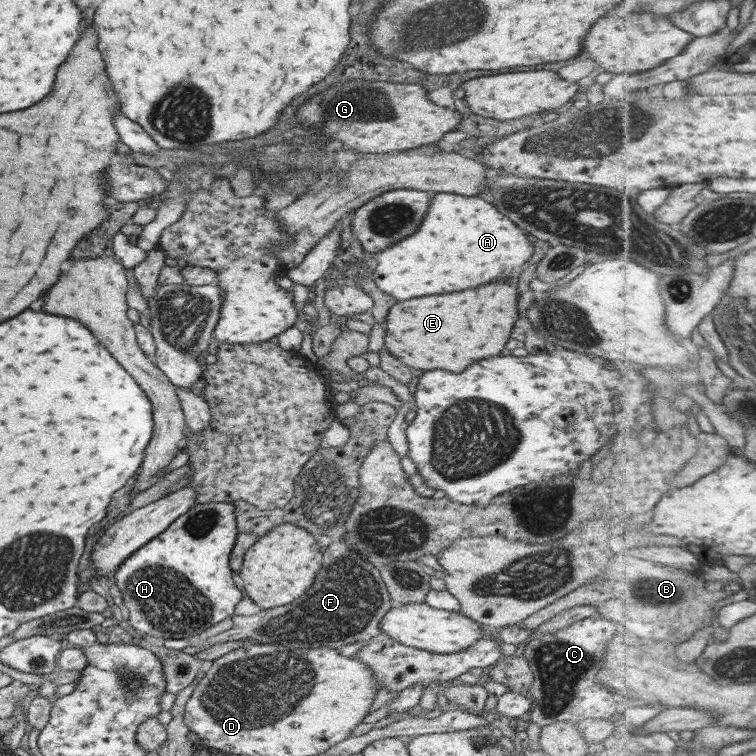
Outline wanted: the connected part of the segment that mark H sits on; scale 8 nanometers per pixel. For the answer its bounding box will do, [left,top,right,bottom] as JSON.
[113,503,243,640]

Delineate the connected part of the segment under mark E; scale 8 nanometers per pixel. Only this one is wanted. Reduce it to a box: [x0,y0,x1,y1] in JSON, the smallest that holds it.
[384,280,519,373]

